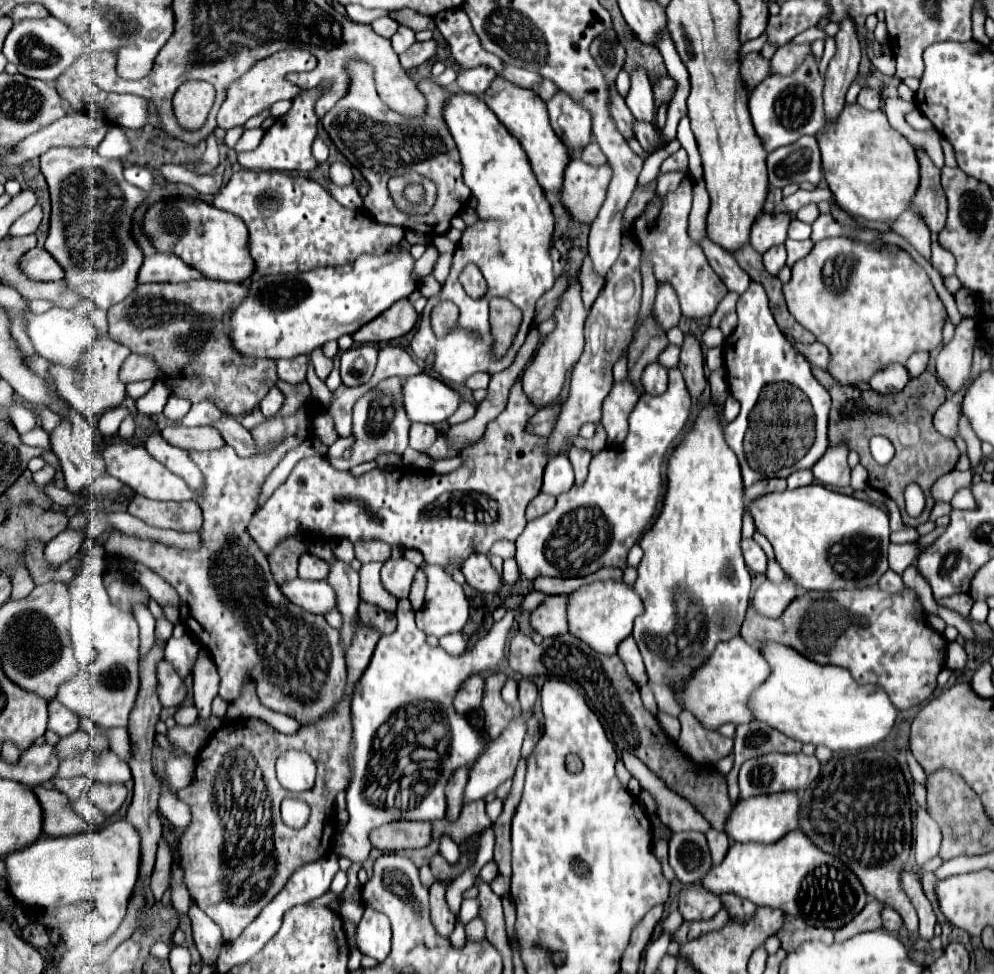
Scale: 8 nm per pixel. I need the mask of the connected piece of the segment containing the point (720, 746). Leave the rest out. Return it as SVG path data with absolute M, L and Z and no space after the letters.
M682 710L680 724L682 732L678 744L698 764L718 764L718 760L722 760L732 752L734 746L732 738L726 738L716 730L702 728L700 722L688 710Z

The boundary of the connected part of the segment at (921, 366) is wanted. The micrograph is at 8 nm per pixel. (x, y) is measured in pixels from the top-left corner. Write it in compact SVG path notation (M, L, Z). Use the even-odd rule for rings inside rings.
M916 352L916 354L912 354L912 356L908 358L908 362L906 362L906 368L908 368L910 376L912 376L912 378L918 378L920 372L926 372L928 360L930 360L930 354L928 354L928 352Z

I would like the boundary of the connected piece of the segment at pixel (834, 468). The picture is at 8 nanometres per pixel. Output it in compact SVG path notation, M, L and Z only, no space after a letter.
M840 442L838 446L828 446L824 456L814 464L812 472L818 482L834 488L850 486L850 466L848 466L848 444Z

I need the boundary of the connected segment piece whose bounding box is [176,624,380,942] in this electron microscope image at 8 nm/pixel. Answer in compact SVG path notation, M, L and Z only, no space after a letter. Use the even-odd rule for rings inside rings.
M358 624L358 634L346 654L346 664L348 664L346 696L330 716L326 716L314 726L302 726L296 736L280 734L258 718L244 718L240 722L224 724L220 730L212 734L208 744L196 756L196 776L192 784L176 792L176 796L190 806L190 814L192 814L188 828L178 838L178 854L180 854L180 866L184 870L186 888L192 900L198 904L198 908L204 910L222 928L226 942L236 940L236 936L240 936L240 932L260 914L260 910L280 892L280 888L286 886L286 882L298 868L302 868L308 862L316 862L324 854L328 854L332 840L326 840L324 846L322 840L324 824L326 818L334 814L334 796L340 790L346 790L350 784L350 768L346 762L346 756L350 752L350 738L352 738L350 718L348 718L348 696L352 692L352 686L360 680L362 672L366 670L378 638L380 634L376 630ZM286 750L302 750L312 756L318 768L314 788L294 794L280 786L280 782L276 780L274 764L276 758ZM320 790L322 790L322 822L320 822ZM286 796L296 796L310 806L310 820L300 830L288 828L280 818L280 802Z

